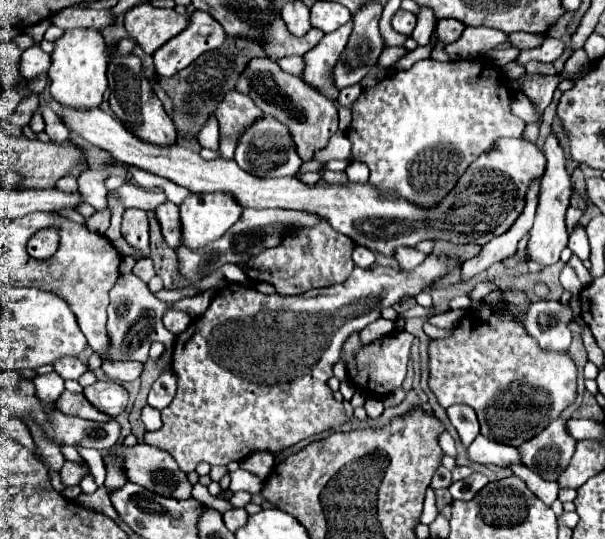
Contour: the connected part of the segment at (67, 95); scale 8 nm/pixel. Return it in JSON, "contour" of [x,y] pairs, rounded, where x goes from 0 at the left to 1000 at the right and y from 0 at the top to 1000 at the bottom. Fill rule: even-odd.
{"contour":[[[149,52],[109,56],[89,78],[86,122],[79,130],[86,182],[112,200],[155,200],[155,197],[162,197],[172,182],[175,163],[179,163],[179,145],[175,145],[179,111],[182,111],[179,85],[172,78],[172,67],[162,56],[149,56]]]}

